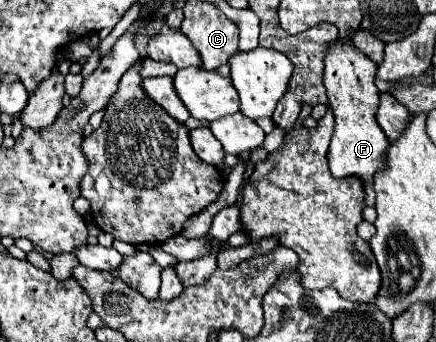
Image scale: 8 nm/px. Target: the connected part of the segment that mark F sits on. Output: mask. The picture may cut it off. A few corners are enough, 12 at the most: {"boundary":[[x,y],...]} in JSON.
{"boundary":[[338,39],[324,85],[336,117],[328,165],[358,177],[374,175],[390,141],[376,123],[378,65]]}

